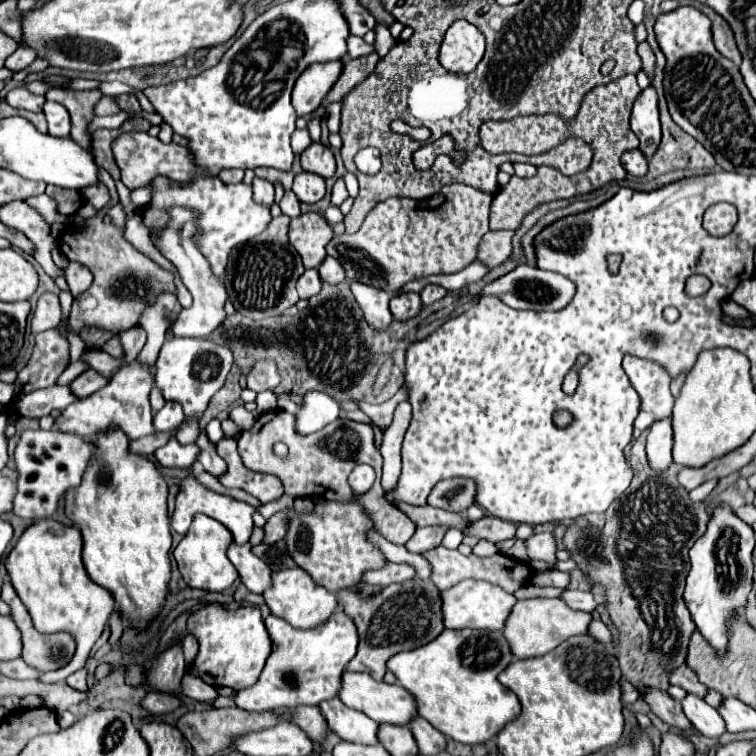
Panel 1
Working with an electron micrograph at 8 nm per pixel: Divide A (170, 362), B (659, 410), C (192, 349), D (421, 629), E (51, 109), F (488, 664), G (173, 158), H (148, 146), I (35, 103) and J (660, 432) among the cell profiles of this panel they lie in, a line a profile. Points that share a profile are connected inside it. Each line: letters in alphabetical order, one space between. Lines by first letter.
A C
B
D
E
F
G H
I
J

